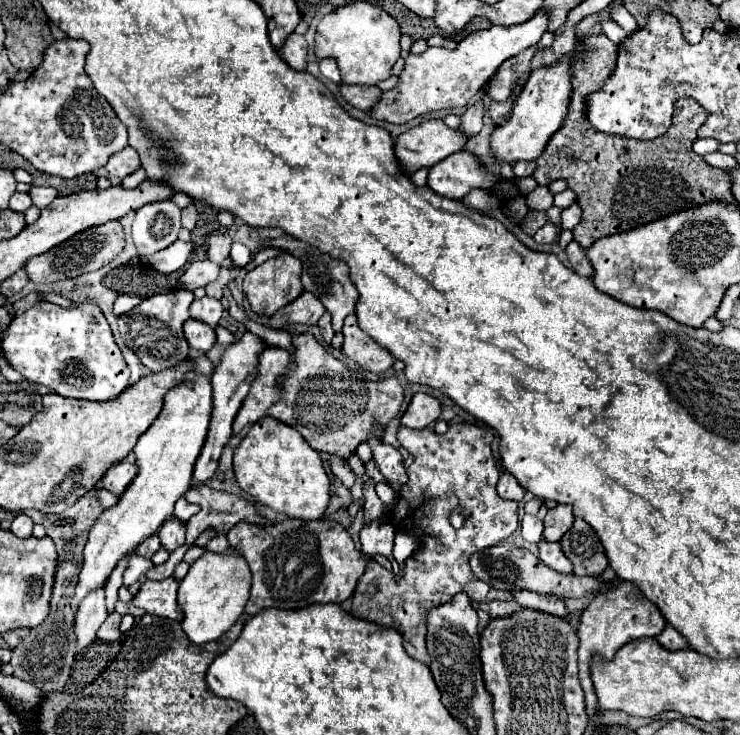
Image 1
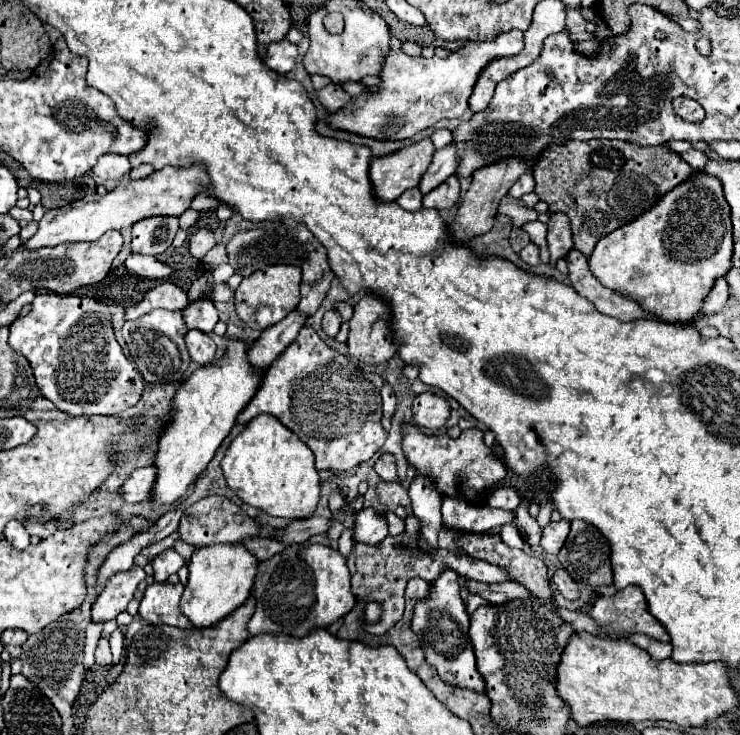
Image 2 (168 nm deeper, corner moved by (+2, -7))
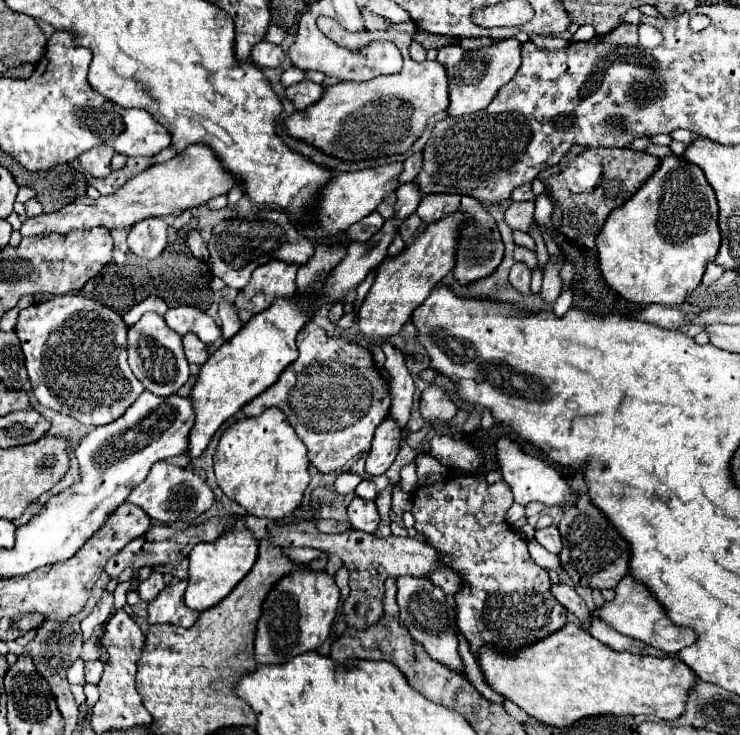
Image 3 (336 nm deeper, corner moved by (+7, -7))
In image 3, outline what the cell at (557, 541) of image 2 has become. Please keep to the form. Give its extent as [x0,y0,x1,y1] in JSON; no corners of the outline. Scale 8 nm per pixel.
[535,526,561,554]

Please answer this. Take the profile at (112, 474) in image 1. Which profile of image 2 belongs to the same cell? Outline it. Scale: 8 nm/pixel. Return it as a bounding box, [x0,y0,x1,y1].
[120,468,154,502]

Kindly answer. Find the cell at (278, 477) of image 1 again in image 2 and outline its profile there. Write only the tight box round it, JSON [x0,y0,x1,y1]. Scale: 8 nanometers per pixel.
[222,416,320,518]

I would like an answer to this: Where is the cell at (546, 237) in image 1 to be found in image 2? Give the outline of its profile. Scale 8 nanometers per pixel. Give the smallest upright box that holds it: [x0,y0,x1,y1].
[520,242,540,266]

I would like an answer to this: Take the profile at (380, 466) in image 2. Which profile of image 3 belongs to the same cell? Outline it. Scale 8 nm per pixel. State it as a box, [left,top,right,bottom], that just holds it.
[365,416,403,474]

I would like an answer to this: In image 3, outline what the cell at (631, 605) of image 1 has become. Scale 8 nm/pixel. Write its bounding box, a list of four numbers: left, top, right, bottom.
[601,576,697,654]

